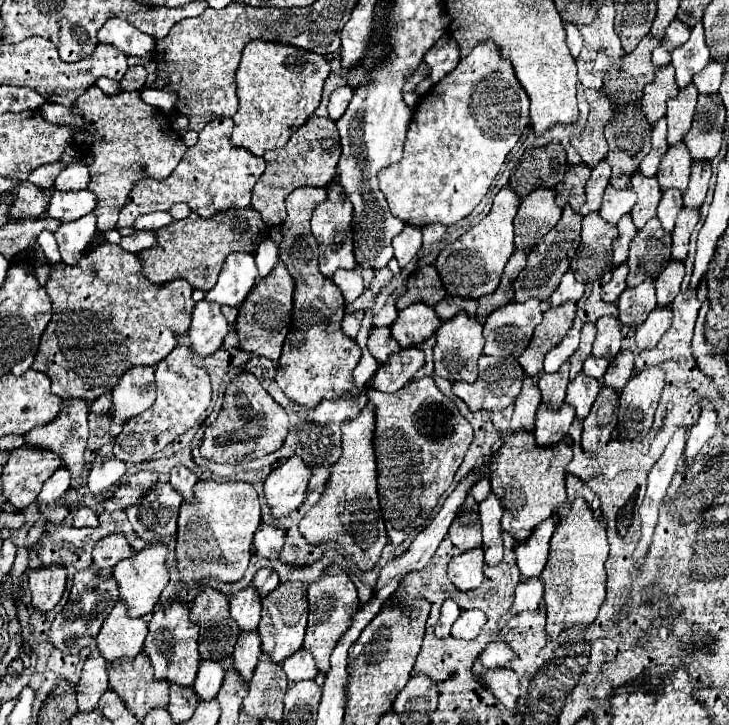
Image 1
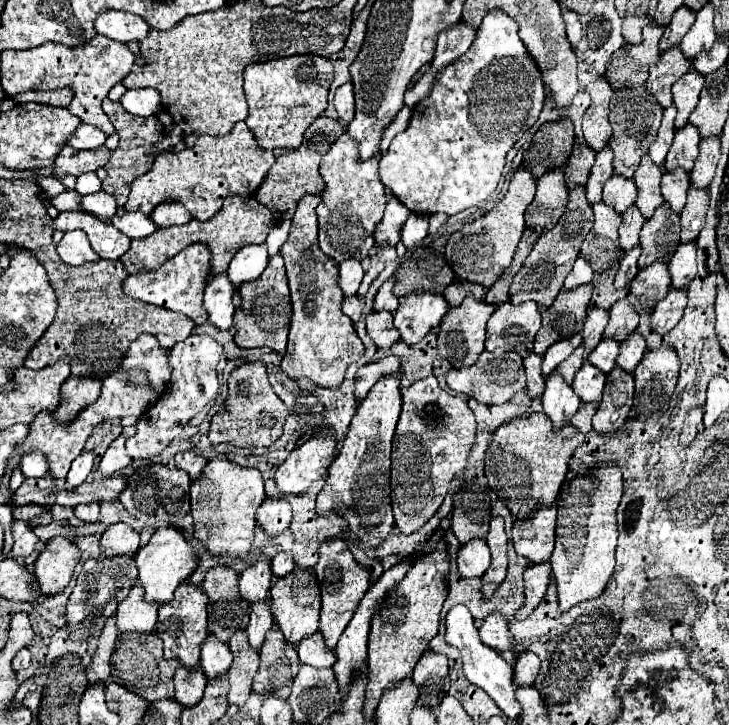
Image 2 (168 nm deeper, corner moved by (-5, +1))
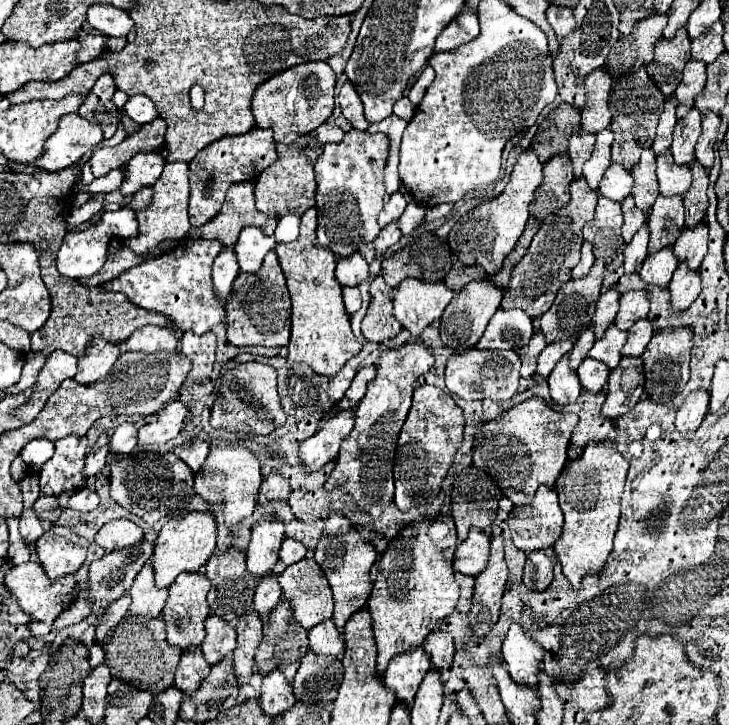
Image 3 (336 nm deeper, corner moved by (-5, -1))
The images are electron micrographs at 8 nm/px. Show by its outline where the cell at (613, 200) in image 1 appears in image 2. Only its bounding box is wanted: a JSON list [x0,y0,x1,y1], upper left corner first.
[602,176,638,214]

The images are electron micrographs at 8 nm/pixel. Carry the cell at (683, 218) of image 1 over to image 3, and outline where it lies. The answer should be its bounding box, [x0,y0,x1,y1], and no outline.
[684,162,708,226]

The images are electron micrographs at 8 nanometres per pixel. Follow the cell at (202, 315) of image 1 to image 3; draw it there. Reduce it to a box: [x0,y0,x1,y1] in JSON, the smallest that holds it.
[212,248,240,302]

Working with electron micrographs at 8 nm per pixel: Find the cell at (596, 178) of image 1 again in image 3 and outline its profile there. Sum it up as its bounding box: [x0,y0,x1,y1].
[584,128,614,190]

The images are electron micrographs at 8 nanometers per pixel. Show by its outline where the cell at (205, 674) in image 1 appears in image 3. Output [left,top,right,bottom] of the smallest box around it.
[202,614,236,666]

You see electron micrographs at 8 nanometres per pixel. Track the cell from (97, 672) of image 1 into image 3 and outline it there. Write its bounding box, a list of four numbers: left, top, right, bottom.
[96,592,130,646]

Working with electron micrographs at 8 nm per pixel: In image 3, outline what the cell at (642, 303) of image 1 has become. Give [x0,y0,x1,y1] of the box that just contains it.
[640,246,678,286]

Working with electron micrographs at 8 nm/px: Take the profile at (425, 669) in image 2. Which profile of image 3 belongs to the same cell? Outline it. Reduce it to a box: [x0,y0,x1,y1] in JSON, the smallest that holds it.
[424,632,454,670]

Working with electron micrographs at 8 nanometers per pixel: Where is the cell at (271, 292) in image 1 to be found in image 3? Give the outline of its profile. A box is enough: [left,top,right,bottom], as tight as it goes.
[226,250,290,346]

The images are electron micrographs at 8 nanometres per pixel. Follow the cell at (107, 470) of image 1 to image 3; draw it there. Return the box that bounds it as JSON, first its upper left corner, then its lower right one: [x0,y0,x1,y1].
[110,422,138,456]

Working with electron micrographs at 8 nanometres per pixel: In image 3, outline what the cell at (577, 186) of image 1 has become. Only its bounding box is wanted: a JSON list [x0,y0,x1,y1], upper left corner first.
[568,128,594,178]

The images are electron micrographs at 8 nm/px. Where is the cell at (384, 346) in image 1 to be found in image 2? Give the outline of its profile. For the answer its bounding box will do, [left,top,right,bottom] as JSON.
[366,312,400,348]

